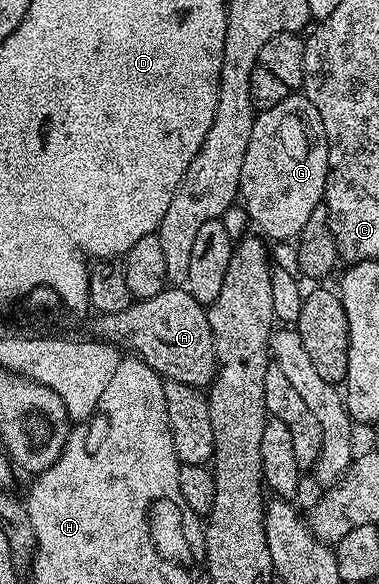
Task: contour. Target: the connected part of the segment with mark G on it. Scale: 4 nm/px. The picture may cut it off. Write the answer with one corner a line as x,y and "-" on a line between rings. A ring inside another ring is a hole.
287,94
284,102
272,106
268,110
258,112
254,117
254,125
252,126
252,138
248,138
248,150
244,150
244,166
240,166
240,204
245,208
246,214
251,225
263,237
274,240
290,240
293,241
299,230
304,226
304,222
308,222
312,210
316,210
323,203
326,194
326,179
328,178
328,138
324,134
324,122
320,122
320,114
316,110
316,106
312,106
312,102
304,94

